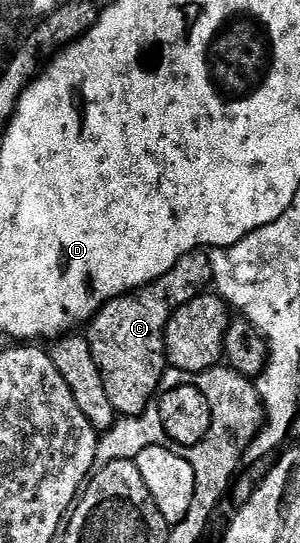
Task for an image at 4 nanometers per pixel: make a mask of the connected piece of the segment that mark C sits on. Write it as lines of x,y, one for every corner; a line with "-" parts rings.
198,250
187,252
183,258
167,274
163,274
150,284
145,284
135,292
127,292
124,296
116,296
107,302
93,317
88,325
87,339
95,354
95,362
99,366
99,374
103,374
103,387
107,389
107,398
111,398
111,406
121,416
137,416
151,402
157,392
159,382
167,367
165,359
165,327
173,311
181,304
191,302
191,298
202,295
205,287
213,284
213,267
209,252

